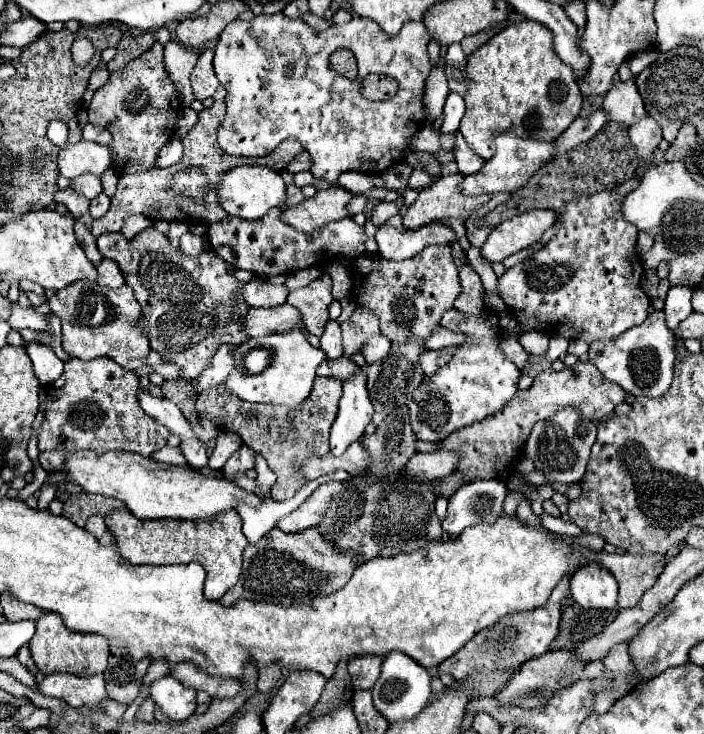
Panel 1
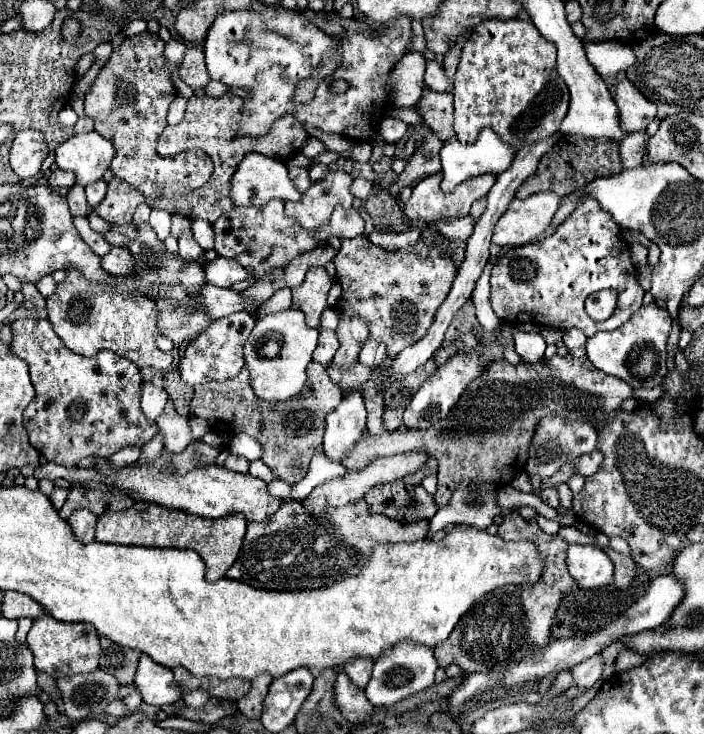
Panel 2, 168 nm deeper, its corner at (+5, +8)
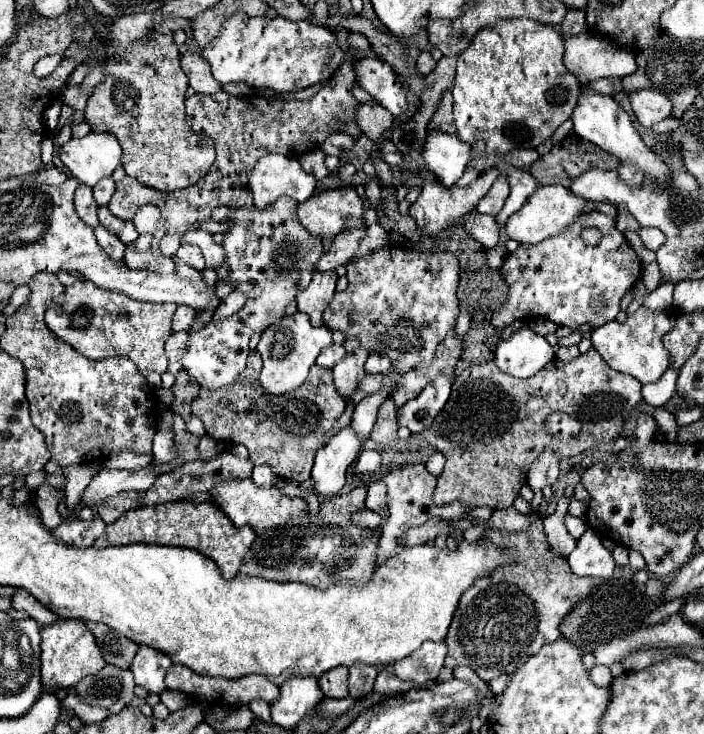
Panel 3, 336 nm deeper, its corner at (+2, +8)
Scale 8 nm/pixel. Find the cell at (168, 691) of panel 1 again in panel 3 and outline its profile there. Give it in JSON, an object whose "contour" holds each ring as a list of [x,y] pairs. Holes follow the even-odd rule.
{"contour":[[[140,645],[130,671],[134,673],[136,685],[144,687],[148,693],[162,695],[166,691],[164,677],[166,677],[166,671],[170,669],[170,665],[172,665],[172,661],[164,653],[156,651],[152,647]]]}

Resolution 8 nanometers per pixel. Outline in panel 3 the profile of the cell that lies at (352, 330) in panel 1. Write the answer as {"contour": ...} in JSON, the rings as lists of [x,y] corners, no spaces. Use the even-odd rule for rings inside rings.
{"contour":[[[346,337],[344,349],[346,357],[342,357],[342,361],[338,361],[338,365],[332,371],[334,371],[336,389],[346,399],[362,383],[366,375],[364,363],[368,359],[368,353],[358,345],[358,337]]]}

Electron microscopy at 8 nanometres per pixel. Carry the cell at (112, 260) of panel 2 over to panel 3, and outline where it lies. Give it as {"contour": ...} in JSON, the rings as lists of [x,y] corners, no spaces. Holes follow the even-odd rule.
{"contour":[[[132,245],[126,247],[124,259],[130,269],[148,269],[158,273],[176,273],[176,265],[170,257],[164,257],[160,251],[136,251]]]}

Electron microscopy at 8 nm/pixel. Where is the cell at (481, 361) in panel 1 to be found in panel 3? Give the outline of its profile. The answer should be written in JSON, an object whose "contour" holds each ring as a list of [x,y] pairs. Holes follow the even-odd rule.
{"contour":[[[440,375],[434,383],[424,387],[424,391],[414,401],[408,401],[404,407],[398,409],[398,423],[408,427],[412,433],[418,433],[428,427],[446,405],[452,391],[452,383],[452,375]]]}

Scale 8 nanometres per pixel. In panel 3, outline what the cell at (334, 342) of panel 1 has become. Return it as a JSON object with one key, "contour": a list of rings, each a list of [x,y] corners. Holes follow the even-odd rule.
{"contour":[[[332,343],[330,347],[326,347],[320,355],[318,355],[318,359],[316,359],[316,365],[320,365],[320,367],[328,367],[328,369],[332,369],[340,359],[344,357],[344,347],[342,345],[336,345],[336,343]]]}

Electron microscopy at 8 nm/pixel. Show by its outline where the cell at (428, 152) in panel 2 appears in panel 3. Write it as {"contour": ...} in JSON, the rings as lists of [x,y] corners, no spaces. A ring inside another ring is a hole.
{"contour":[[[446,91],[442,95],[442,103],[434,117],[428,123],[430,131],[454,131],[454,121],[452,121],[452,93]]]}

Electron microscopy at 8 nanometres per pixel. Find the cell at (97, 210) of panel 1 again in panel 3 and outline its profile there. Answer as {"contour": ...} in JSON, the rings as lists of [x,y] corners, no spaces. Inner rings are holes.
{"contour":[[[106,177],[102,181],[98,181],[98,185],[94,185],[94,199],[98,205],[108,205],[108,201],[114,195],[114,181],[112,177]]]}

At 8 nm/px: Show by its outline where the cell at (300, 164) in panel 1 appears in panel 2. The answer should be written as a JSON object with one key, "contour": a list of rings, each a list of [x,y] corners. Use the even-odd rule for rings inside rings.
{"contour":[[[309,137],[307,139],[307,143],[303,145],[303,149],[301,149],[301,153],[305,155],[305,157],[309,157],[309,159],[315,159],[319,153],[323,153],[325,151],[325,145],[319,141],[319,139],[315,139],[315,137]]]}

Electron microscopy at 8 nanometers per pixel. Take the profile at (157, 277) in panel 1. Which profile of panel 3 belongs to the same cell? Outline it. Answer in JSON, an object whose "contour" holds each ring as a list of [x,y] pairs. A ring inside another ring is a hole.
{"contour":[[[100,207],[98,209],[98,217],[100,217],[100,225],[104,225],[110,233],[114,233],[124,245],[130,245],[138,239],[138,231],[134,229],[132,221],[122,221],[118,217],[114,217],[108,207]]]}

